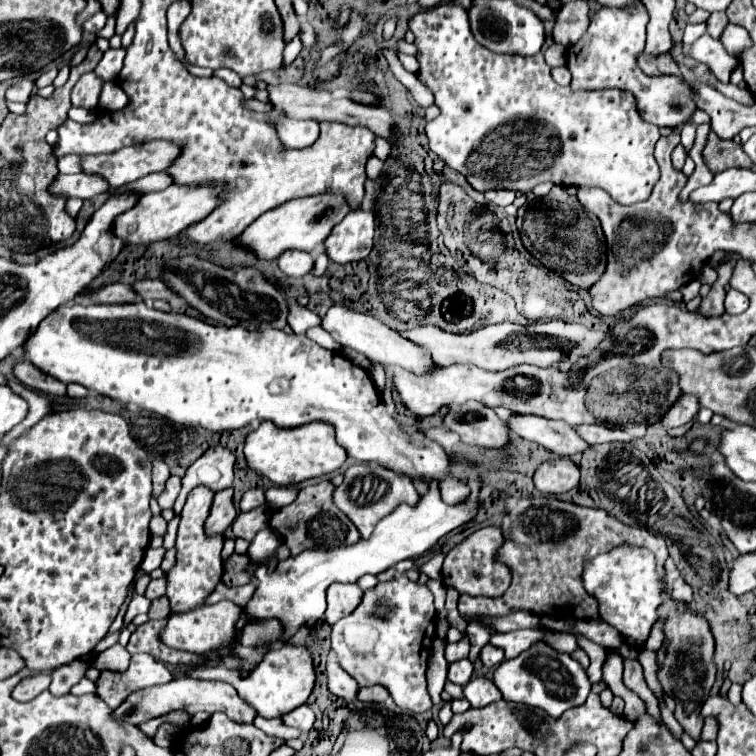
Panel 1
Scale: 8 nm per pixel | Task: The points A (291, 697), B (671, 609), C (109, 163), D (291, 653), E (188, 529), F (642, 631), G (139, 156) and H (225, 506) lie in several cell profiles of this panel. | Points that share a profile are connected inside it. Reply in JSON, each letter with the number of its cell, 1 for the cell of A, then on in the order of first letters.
{"A":1,"B":2,"C":3,"D":1,"E":4,"F":5,"G":3,"H":6}

